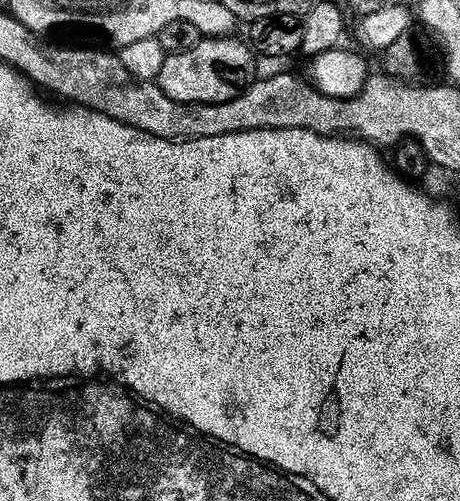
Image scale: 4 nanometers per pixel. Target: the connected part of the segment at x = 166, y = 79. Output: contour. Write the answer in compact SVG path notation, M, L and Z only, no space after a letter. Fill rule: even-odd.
M236 36L222 38L201 37L181 54L169 53L162 64L162 72L154 80L170 100L218 104L232 101L247 89L256 73L257 59L247 41L239 42Z

